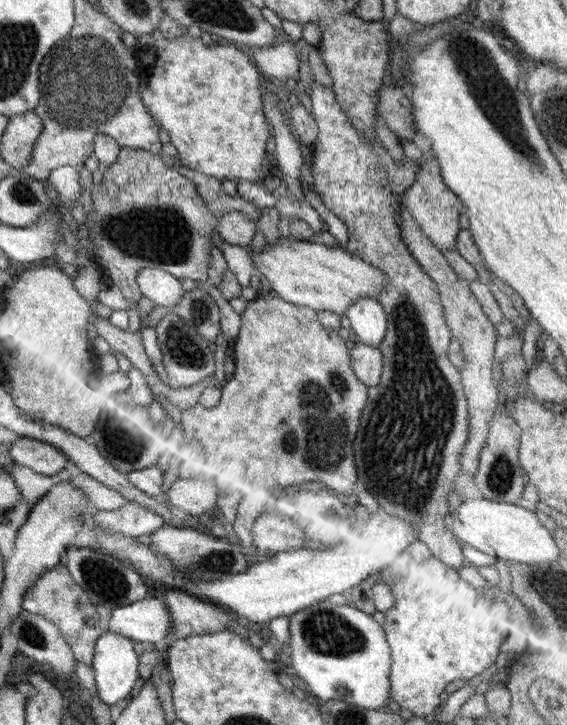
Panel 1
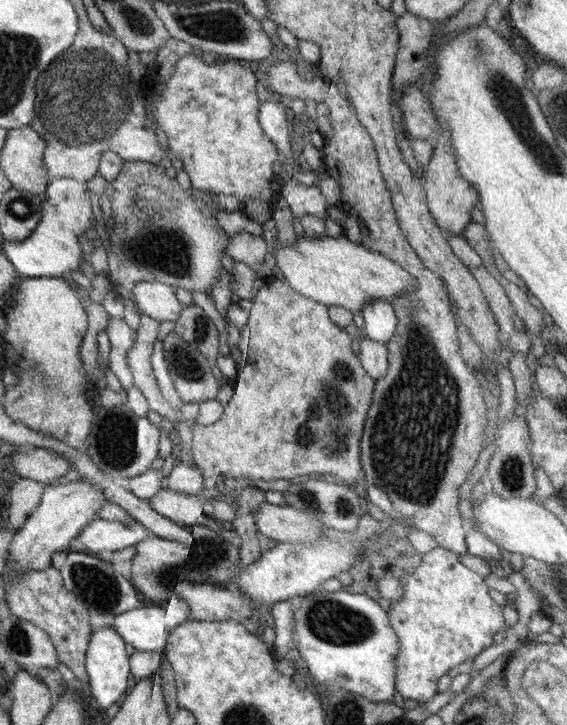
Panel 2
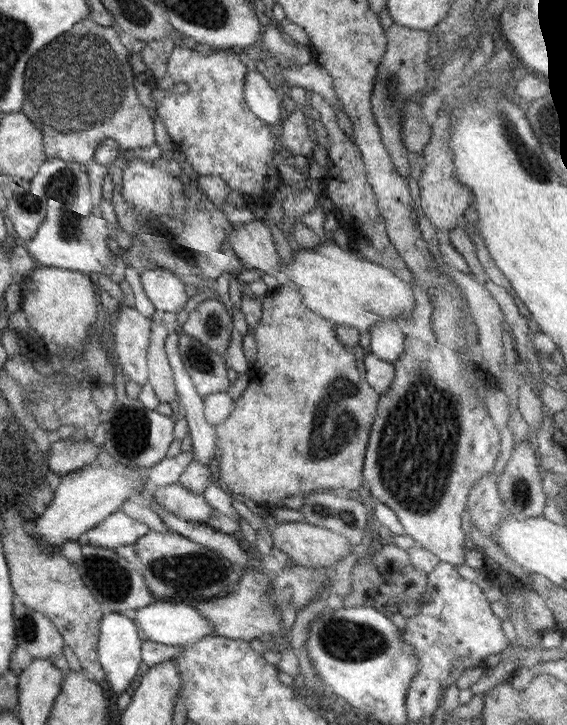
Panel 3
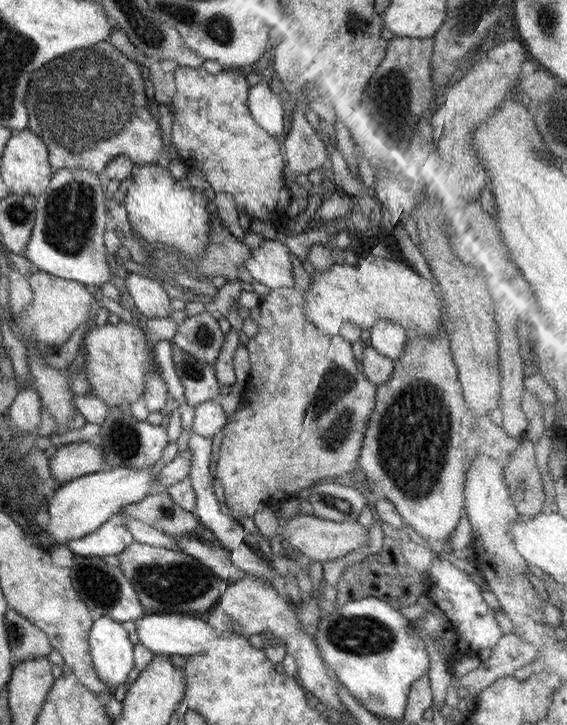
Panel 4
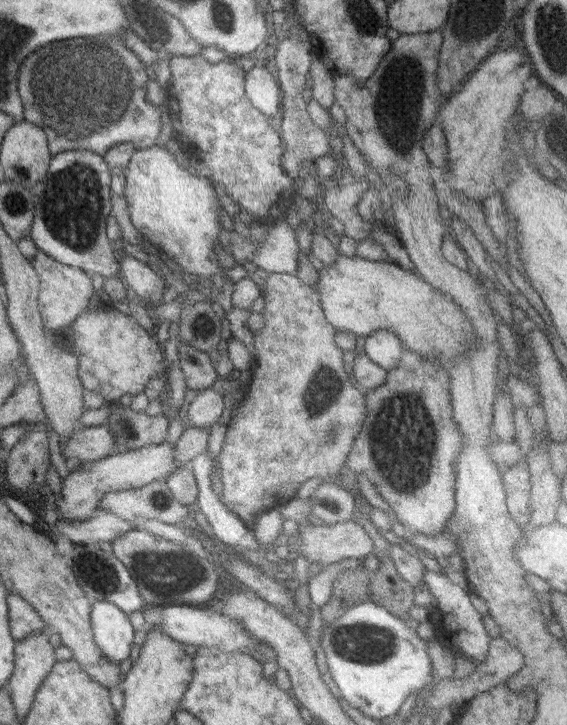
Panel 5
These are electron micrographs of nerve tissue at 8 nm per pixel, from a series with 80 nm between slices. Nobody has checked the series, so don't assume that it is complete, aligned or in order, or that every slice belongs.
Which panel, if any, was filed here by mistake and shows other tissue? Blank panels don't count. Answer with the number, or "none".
none

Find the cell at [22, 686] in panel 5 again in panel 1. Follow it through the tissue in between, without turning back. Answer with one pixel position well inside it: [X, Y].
[43, 709]

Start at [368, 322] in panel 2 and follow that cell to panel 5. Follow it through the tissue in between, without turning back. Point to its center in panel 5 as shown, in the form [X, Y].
[381, 347]

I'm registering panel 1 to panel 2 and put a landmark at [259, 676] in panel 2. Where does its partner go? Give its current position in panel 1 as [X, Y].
[261, 690]

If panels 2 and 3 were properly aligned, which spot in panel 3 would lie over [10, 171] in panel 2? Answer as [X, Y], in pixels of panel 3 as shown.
[4, 156]

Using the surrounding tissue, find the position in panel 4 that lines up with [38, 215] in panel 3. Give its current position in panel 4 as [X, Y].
[29, 224]

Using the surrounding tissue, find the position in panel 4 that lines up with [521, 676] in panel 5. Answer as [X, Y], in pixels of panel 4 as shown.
[529, 671]

